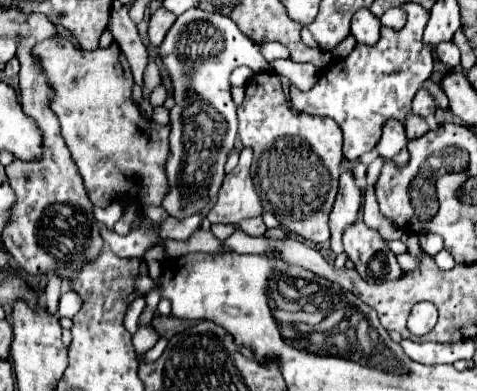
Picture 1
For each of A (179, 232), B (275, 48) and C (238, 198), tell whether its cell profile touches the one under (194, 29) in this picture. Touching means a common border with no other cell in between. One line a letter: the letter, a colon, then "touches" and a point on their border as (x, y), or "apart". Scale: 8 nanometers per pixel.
A: touches (185, 217)
B: touches (263, 54)
C: touches (221, 184)

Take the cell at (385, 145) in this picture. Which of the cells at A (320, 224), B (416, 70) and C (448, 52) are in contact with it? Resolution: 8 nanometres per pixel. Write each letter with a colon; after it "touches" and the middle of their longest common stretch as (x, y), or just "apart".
A: apart
B: touches (382, 127)
C: apart

